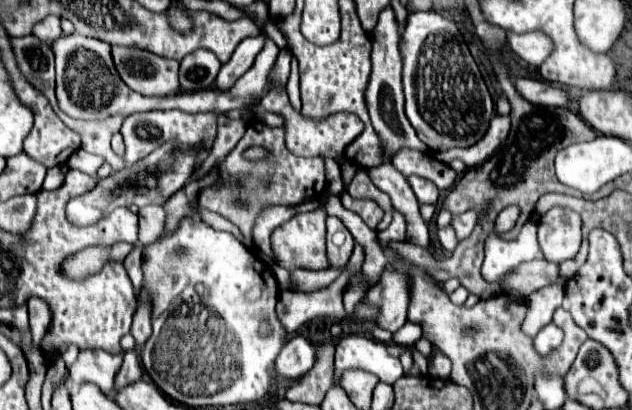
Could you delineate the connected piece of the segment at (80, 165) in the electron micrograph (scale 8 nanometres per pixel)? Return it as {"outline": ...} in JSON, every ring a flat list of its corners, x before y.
{"outline":[[78,149,78,151,73,153,67,161,67,165,70,169,88,173,88,175,92,175,92,177,94,177,96,171,102,167,102,163,104,163,102,157,86,153,86,151,82,151,82,149]]}

